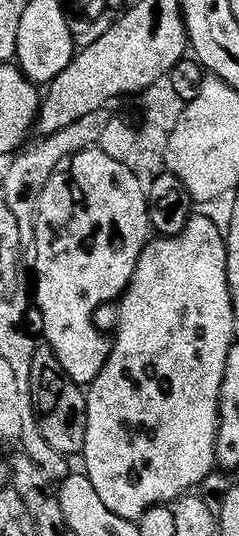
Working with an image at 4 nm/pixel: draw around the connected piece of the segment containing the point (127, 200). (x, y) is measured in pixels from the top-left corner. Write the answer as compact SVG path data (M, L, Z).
M99 149L84 150L55 166L54 175L38 201L34 225L32 250L34 275L38 278L38 311L50 342L49 350L62 362L66 375L74 383L89 385L104 369L112 350L111 340L98 332L94 314L105 303L113 304L125 295L138 259L152 235L147 188L130 165L114 161Z

